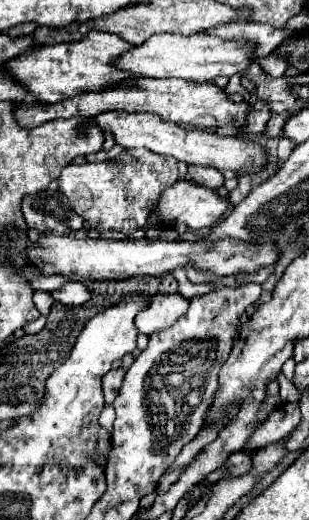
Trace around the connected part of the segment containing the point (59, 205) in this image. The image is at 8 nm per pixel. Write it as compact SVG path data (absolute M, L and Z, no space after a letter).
M55 185L25 197L21 201L21 211L27 221L29 241L35 241L35 237L41 233L73 235L83 227L83 219L69 209L65 197L57 191Z

